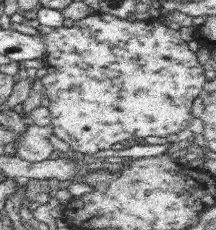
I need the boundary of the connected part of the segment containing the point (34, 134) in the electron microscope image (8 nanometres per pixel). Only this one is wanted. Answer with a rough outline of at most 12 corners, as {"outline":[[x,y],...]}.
{"outline":[[27,124],[17,156],[39,162],[56,156],[52,125]]}

